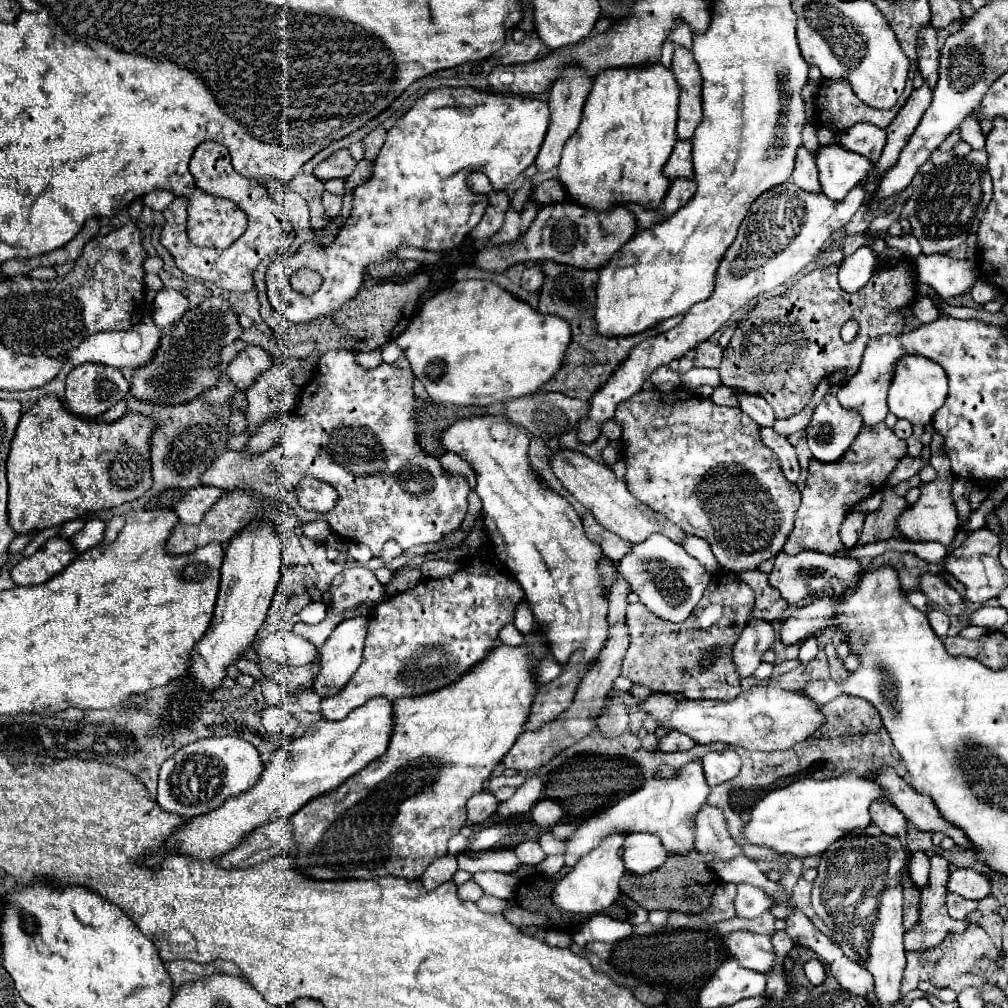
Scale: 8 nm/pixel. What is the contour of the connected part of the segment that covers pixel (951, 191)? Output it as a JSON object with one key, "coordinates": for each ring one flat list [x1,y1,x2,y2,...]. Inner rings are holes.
{"coordinates":[[970,150,962,158,952,158,942,166,934,166,924,174,922,182,914,188,914,194,904,206,902,218,912,224,912,234,920,238,922,254,946,254,956,250,970,234,978,232,984,218,984,208,992,200,992,182,988,174,986,150],[922,218,922,222,920,222]]}

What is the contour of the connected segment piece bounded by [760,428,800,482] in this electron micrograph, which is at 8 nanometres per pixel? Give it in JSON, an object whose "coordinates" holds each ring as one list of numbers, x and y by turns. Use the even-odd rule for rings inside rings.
{"coordinates":[[760,428,760,438,762,438,762,442,764,442,770,450,774,450,774,452,778,454,784,476,786,476,790,482,798,482,800,464,798,464,794,446,792,446,784,436,776,434,772,428]]}

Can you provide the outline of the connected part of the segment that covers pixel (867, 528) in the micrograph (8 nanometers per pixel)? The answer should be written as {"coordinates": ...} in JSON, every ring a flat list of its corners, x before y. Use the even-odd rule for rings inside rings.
{"coordinates":[[886,488,884,490,884,502,882,502,880,510,866,516,864,530,862,530,862,536,860,536,858,544,890,540,894,536,894,532,896,532,898,518,906,508,908,508,906,498,900,498,890,488]]}

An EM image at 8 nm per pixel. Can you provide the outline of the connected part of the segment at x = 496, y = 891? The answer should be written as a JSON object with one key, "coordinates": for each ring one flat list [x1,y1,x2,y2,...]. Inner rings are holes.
{"coordinates":[[478,872,474,874,474,880,482,886,486,894,506,898,510,900,514,896,514,888,518,884,518,878,504,872]]}

